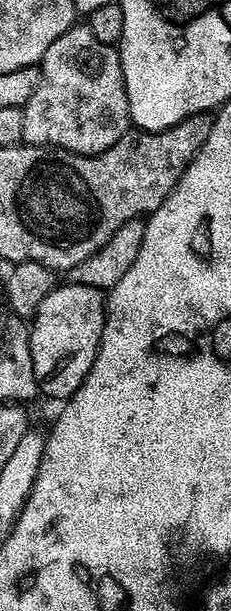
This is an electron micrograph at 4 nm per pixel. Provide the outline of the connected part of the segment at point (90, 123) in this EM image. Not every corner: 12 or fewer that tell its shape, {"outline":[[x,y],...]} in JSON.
{"outline":[[75,24],[21,142],[98,154],[131,129],[117,46]]}

